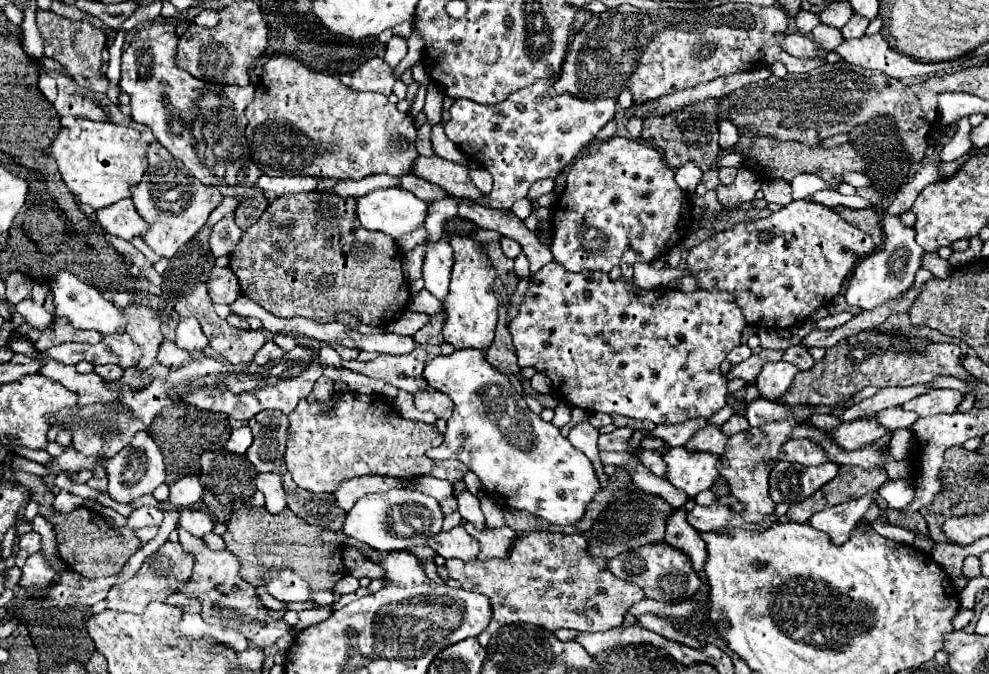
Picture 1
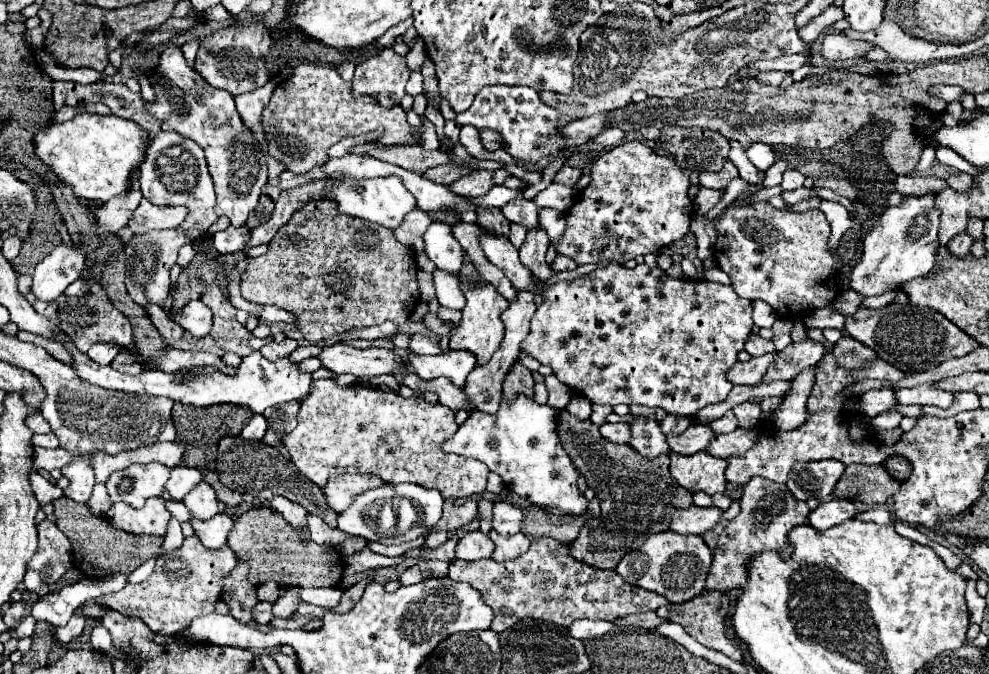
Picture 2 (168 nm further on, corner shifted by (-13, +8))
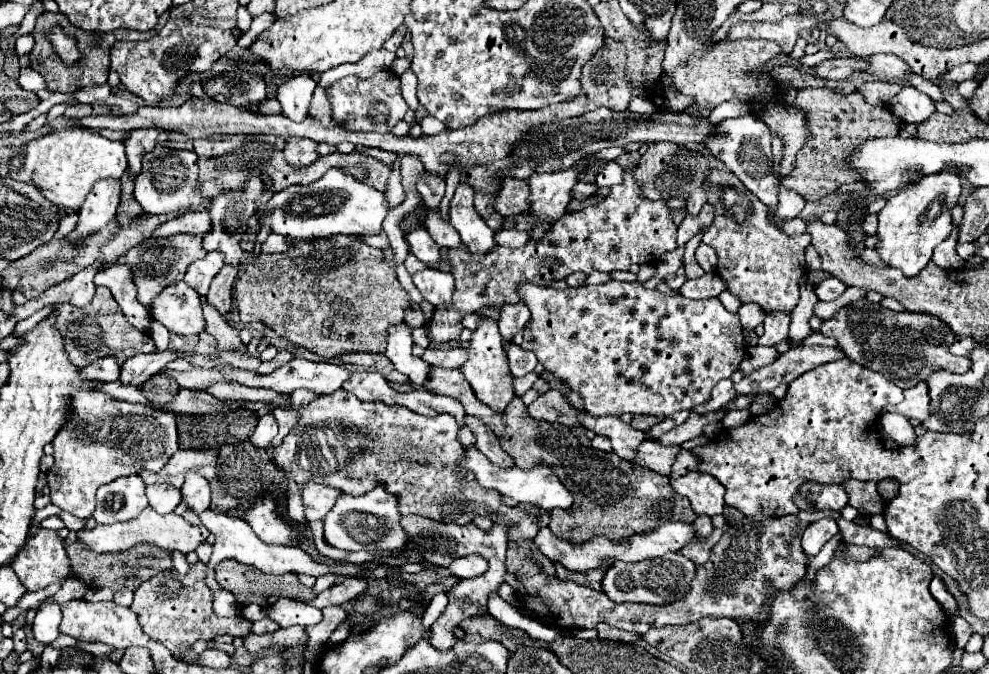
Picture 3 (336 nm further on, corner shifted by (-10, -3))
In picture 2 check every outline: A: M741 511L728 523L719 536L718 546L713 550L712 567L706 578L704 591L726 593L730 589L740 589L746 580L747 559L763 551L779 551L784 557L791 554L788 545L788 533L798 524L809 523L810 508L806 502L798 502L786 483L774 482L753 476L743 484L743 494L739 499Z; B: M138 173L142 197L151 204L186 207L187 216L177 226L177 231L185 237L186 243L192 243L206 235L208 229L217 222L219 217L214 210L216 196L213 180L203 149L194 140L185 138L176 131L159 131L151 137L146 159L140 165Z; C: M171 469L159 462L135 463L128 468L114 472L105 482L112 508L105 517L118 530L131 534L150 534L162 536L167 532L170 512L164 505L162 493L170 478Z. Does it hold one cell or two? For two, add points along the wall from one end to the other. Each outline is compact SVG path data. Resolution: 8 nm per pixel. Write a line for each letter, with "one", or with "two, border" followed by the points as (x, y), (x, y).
A: one
B: one
C: two, border (161, 496), (152, 495), (140, 507), (134, 507), (123, 501), (113, 503)

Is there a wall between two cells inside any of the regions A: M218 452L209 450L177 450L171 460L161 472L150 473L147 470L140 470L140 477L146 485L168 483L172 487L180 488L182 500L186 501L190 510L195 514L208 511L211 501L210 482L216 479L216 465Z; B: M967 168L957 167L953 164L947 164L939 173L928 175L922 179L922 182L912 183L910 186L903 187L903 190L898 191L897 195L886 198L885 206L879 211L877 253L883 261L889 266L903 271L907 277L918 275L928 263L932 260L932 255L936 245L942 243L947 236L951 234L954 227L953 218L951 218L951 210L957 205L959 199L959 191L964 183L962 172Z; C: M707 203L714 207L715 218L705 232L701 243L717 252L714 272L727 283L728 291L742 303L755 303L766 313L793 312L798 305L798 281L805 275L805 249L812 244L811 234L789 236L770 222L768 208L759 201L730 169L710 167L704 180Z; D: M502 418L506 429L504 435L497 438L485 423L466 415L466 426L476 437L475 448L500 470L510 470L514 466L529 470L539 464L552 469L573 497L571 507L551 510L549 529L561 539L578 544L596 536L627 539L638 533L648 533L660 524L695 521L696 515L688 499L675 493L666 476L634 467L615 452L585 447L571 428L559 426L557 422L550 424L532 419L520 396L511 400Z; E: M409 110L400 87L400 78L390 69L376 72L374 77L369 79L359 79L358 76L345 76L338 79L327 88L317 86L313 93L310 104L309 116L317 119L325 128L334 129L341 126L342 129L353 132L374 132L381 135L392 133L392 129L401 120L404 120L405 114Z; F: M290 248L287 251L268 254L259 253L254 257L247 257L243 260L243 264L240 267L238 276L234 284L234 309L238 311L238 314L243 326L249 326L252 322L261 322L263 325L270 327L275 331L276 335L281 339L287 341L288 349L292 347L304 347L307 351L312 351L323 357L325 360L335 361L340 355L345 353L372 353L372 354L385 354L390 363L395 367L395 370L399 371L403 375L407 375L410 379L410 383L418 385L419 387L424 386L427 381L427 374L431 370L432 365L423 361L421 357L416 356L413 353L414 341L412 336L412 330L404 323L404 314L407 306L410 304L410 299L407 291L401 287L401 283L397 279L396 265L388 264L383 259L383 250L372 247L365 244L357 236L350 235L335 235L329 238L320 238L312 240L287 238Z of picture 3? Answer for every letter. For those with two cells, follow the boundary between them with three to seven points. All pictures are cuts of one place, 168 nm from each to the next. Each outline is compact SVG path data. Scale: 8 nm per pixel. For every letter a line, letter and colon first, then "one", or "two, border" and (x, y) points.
A: two, border (210, 481), (197, 470), (190, 469), (184, 475), (182, 485), (179, 487)
B: one
C: one
D: two, border (500, 438), (500, 446), (516, 465)
E: two, border (326, 90), (330, 116), (338, 125)
F: two, border (403, 322), (393, 323), (386, 329), (385, 353)

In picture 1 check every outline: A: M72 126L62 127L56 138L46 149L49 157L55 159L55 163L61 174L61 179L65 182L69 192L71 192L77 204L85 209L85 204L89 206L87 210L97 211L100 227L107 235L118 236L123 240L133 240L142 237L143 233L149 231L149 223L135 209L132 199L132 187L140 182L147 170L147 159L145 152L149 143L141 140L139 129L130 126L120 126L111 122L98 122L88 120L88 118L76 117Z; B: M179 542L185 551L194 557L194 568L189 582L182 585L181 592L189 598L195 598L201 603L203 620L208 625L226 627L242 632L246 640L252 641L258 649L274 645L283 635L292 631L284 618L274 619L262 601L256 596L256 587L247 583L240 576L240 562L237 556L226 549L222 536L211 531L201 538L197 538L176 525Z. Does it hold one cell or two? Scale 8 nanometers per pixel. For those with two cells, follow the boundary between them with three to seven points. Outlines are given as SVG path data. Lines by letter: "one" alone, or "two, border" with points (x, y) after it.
A: two, border (129, 197), (124, 197), (97, 211)
B: two, border (201, 538), (210, 549), (226, 549)

